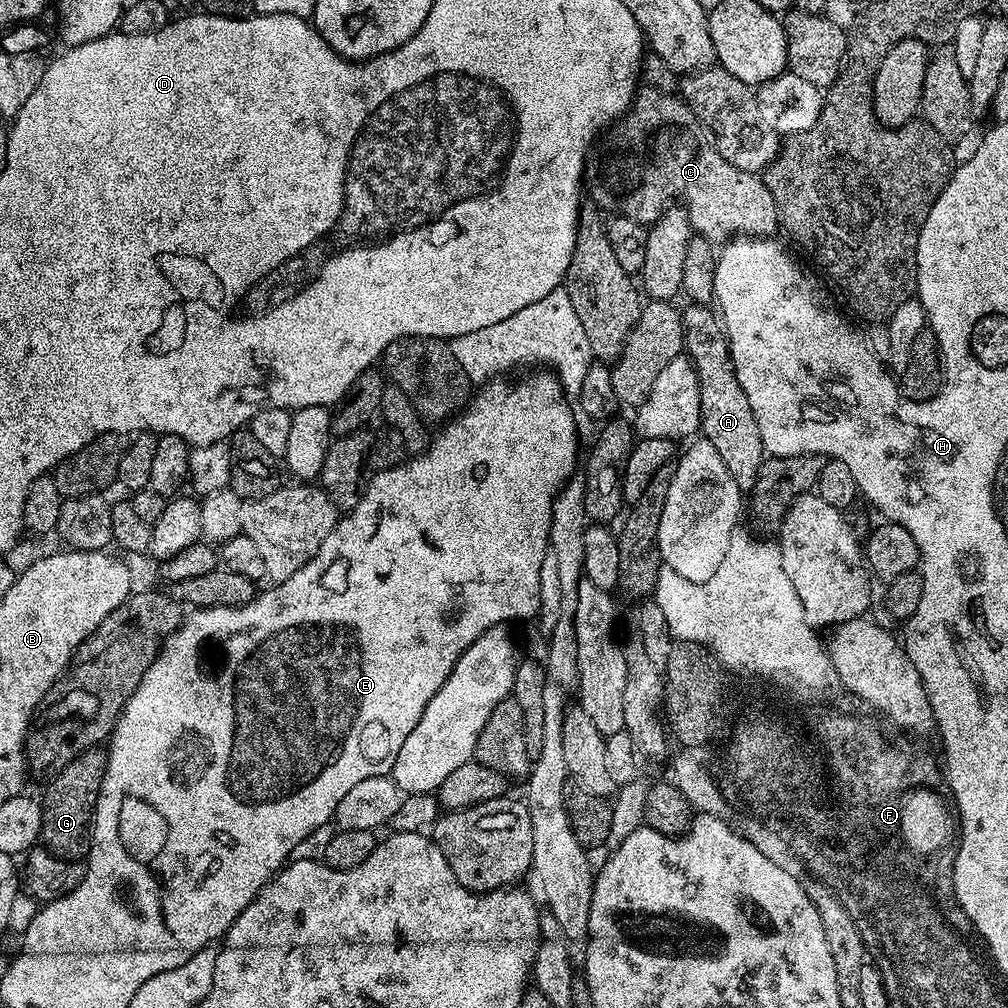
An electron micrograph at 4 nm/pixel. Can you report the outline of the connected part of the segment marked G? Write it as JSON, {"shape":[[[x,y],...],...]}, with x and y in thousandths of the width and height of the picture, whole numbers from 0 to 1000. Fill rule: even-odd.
{"shape":[[[96,740],[79,747],[65,764],[47,775],[48,783],[42,794],[42,819],[38,826],[43,840],[57,851],[66,854],[82,854],[91,837],[91,814],[95,812],[95,797],[101,784],[103,769],[107,763],[107,748]]]}

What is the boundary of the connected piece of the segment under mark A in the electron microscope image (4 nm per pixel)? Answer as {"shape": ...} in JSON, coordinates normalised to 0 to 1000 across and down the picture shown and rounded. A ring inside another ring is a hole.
{"shape":[[[684,301],[677,310],[679,318],[679,343],[692,371],[694,384],[694,429],[703,437],[734,485],[745,486],[750,480],[752,466],[760,454],[748,407],[740,399],[740,391],[730,374],[730,364],[722,346],[722,334],[711,311],[697,302]],[[706,309],[706,310],[705,310]]]}

